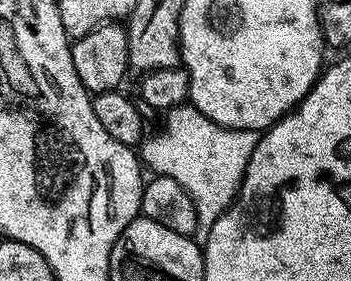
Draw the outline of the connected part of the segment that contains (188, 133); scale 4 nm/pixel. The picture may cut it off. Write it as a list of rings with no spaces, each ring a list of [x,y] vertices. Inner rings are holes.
[[[190,103],[179,105],[176,109],[166,110],[163,126],[155,134],[144,136],[138,146],[137,153],[141,158],[142,164],[146,166],[152,174],[177,179],[185,191],[189,191],[189,197],[193,199],[193,205],[197,207],[197,217],[199,219],[200,230],[206,231],[221,219],[221,215],[227,210],[235,197],[239,194],[239,188],[243,186],[243,176],[249,167],[249,161],[257,147],[260,134],[253,129],[230,129],[218,125],[197,107]]]

